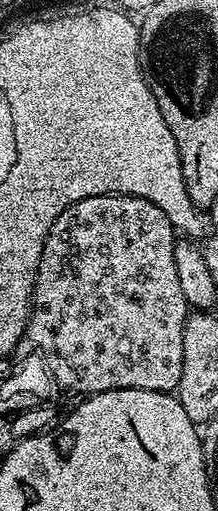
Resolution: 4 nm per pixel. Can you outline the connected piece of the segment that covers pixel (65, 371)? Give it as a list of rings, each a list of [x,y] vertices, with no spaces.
[[[97,195],[84,197],[84,201],[76,201],[56,217],[48,237],[44,241],[42,260],[38,266],[38,276],[34,278],[34,302],[30,309],[30,319],[26,323],[25,338],[35,352],[42,355],[55,379],[57,386],[70,391],[79,391],[79,396],[99,395],[101,391],[116,389],[148,389],[149,391],[177,392],[180,385],[180,373],[184,365],[184,325],[188,308],[184,301],[184,293],[180,290],[180,280],[176,273],[176,257],[172,257],[172,249],[176,242],[173,225],[164,217],[164,212],[152,201],[144,201],[139,195]]]

